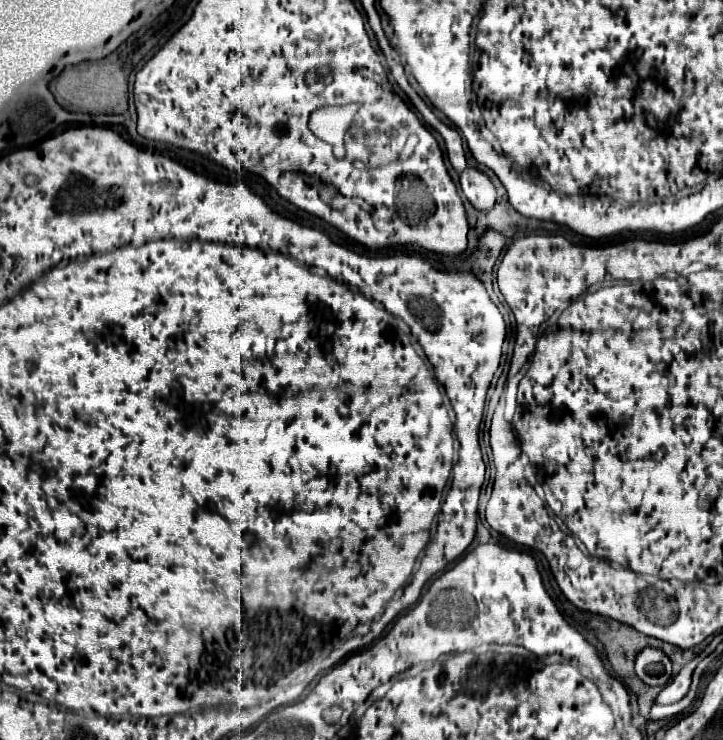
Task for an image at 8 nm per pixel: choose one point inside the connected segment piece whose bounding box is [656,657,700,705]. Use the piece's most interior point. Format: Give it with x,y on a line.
674,691

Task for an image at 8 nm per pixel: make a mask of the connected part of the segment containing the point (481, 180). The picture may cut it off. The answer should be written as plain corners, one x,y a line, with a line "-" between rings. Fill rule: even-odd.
466,167
460,173
460,187
466,199
480,209
490,209
496,201
496,189
490,177
474,167

